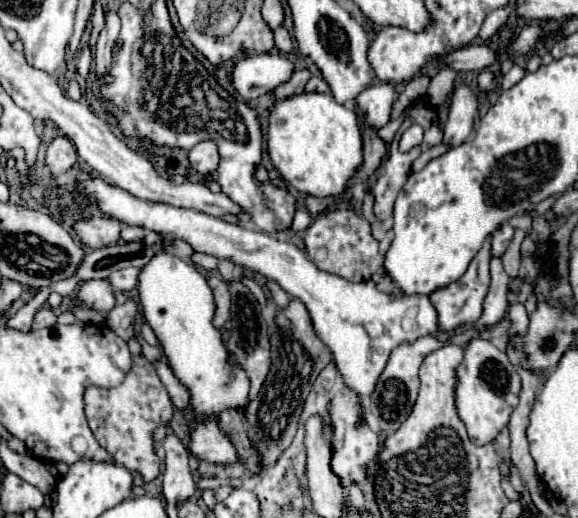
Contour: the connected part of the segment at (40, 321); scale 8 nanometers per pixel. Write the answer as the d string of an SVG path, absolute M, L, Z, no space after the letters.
M39 309L35 315L35 321L33 321L33 329L43 329L49 325L55 325L55 321L57 321L57 317L51 309Z

